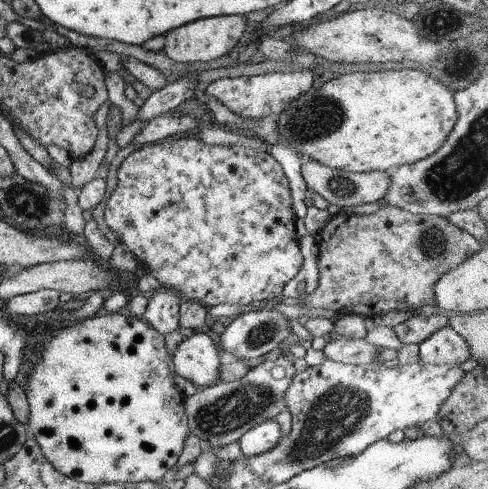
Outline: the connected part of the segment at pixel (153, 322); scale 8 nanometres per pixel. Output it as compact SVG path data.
M158 289L148 297L141 319L159 334L173 332L179 324L180 301L175 290Z

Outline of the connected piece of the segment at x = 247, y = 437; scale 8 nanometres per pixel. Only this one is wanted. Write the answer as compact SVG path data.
M275 419L265 420L253 426L238 440L243 458L249 460L253 456L261 456L263 452L269 452L273 446L277 446L279 436L281 430Z

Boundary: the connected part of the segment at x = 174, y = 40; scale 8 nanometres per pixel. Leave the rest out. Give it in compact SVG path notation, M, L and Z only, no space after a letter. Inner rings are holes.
M241 14L199 19L166 32L161 52L167 58L171 58L174 62L181 62L181 64L209 62L209 60L215 60L223 54L227 55L231 48L237 44L244 30L248 30L248 27L245 16Z

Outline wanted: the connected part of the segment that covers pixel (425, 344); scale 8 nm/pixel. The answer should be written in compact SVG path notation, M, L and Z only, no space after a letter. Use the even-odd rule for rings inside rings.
M448 325L435 330L418 344L418 362L421 364L461 364L469 359L469 348L460 334Z

